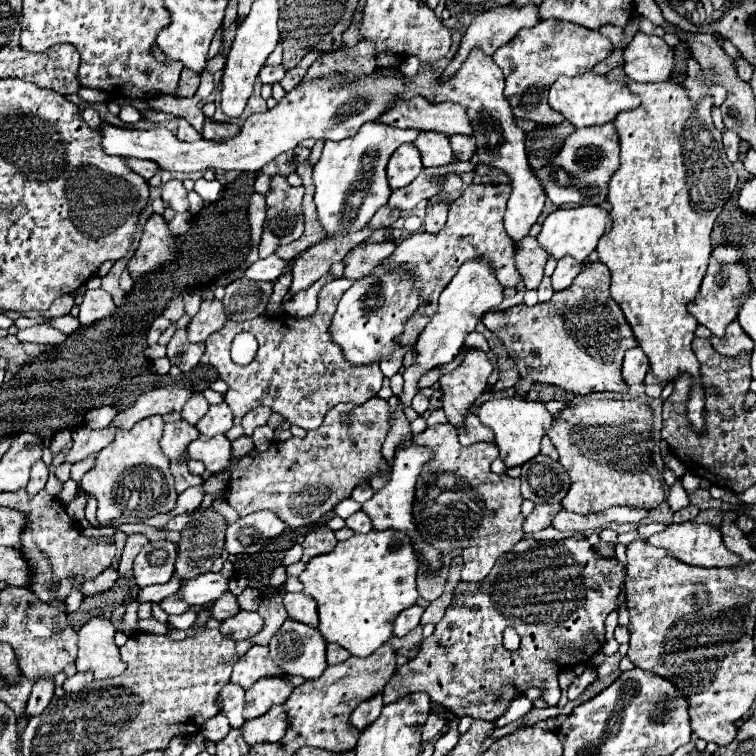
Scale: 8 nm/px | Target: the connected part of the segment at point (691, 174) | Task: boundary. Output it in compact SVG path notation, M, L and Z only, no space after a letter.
M616 68L606 74L608 80L628 82L630 90L642 98L642 104L634 112L622 112L614 120L620 136L620 170L610 180L608 202L612 204L612 230L598 242L598 256L612 274L610 292L616 304L622 308L634 338L650 358L650 368L660 382L674 382L680 374L692 378L692 388L686 404L686 416L694 432L706 432L704 424L704 388L700 382L700 364L690 348L698 322L686 310L686 304L696 298L700 282L708 268L712 254L710 232L716 216L732 196L738 184L738 174L732 162L724 154L722 132L712 124L712 102L702 98L690 108L690 98L680 84L672 80L662 84L638 84L624 74L624 68Z

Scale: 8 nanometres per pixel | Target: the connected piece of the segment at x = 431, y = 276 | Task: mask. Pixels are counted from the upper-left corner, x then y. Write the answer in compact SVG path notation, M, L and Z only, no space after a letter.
M470 184L464 190L464 194L452 202L450 212L448 212L448 222L438 234L414 232L412 236L404 238L396 246L396 250L384 260L386 268L398 268L398 266L406 264L406 268L412 276L412 286L420 294L418 312L414 312L414 316L410 316L410 320L404 326L404 332L398 336L400 346L416 344L426 322L436 312L440 292L448 286L448 282L456 276L458 268L464 262L488 256L492 260L492 264L496 266L498 280L504 288L516 286L520 282L520 274L514 264L516 248L504 230L504 210L506 210L506 202L510 198L510 192L512 192L510 184Z

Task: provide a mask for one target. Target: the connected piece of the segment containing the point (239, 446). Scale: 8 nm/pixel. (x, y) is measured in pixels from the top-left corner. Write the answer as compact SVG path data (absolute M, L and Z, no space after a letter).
M240 436L238 440L234 440L234 442L232 442L232 454L234 454L234 460L244 458L252 448L254 448L254 444L252 444L252 438L248 438L248 436Z

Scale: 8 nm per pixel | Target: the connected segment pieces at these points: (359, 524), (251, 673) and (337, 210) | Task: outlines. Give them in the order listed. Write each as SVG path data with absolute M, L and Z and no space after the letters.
M362 510L356 512L356 514L352 514L350 518L346 518L346 526L348 526L350 530L362 532L362 534L366 534L366 532L372 530L372 522L370 522L370 518L368 518Z
M252 646L234 666L232 682L240 684L242 688L252 688L256 680L266 676L282 676L292 686L300 686L304 680L298 676L286 676L286 672L272 662L268 656L268 646Z
M366 122L358 134L340 140L324 142L322 156L314 166L314 184L316 194L314 202L318 208L320 224L326 230L326 236L340 236L342 232L356 232L376 214L380 206L392 194L392 188L386 180L386 164L390 156L404 144L414 142L418 132L390 128L382 122Z

